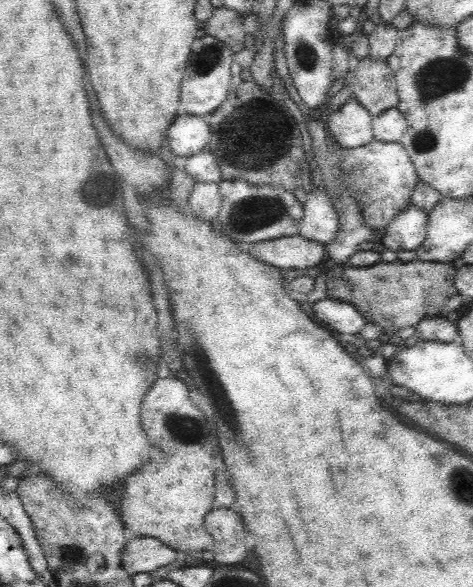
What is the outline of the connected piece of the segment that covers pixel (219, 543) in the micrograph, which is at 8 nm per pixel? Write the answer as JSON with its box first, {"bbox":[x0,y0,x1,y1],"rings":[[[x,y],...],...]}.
{"bbox":[205,508,245,564],"rings":[[[231,508],[211,510],[205,516],[207,532],[214,540],[214,562],[237,564],[245,558],[245,526],[237,512]]]}

